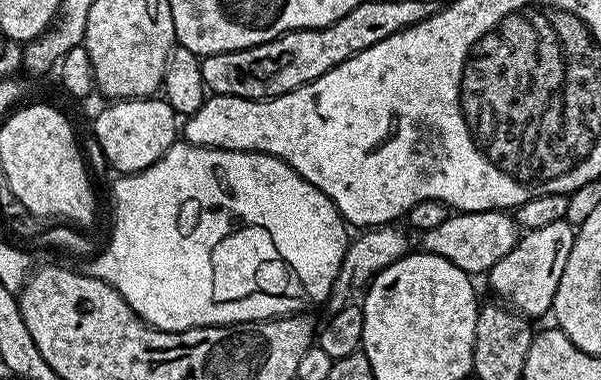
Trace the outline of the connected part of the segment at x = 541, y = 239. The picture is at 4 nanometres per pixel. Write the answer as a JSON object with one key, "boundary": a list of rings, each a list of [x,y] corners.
{"boundary":[[[564,219],[557,223],[549,223],[549,227],[528,229],[519,238],[519,242],[491,268],[489,280],[491,289],[500,302],[506,303],[512,310],[528,319],[543,317],[552,312],[557,283],[561,283],[561,275],[565,271],[565,262],[569,259],[569,251],[573,251],[576,226]]]}

